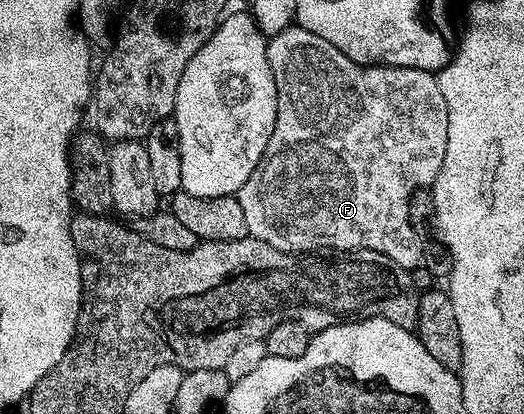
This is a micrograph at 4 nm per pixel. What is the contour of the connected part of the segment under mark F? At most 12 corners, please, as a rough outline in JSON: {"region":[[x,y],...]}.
{"region":[[267,39],[278,116],[242,184],[287,254],[424,258],[436,74]]}

